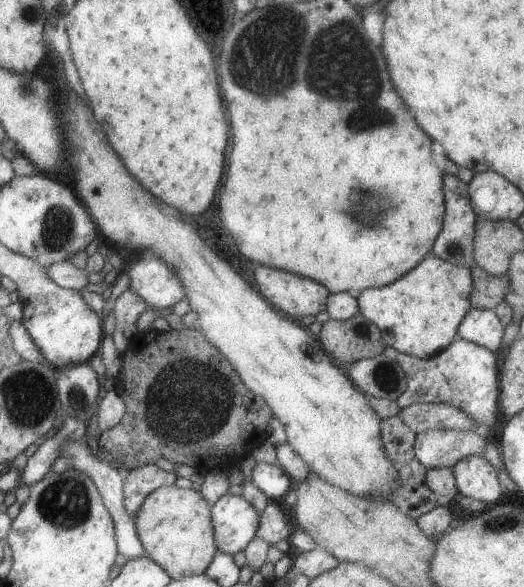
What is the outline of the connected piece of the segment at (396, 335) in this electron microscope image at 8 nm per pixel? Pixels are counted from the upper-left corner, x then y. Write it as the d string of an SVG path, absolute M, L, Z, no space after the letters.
M430 255L392 284L364 289L357 301L360 312L380 328L384 342L399 353L427 359L458 339L458 327L472 309L471 269Z

